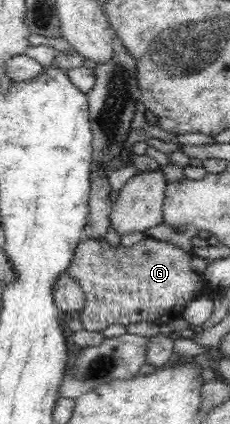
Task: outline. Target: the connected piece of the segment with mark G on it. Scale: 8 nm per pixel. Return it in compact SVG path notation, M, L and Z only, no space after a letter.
M142 237L130 249L110 247L106 240L81 240L72 251L72 261L64 269L84 292L81 309L74 315L81 318L83 329L102 332L109 325L149 321L158 326L182 316L186 303L208 291L203 273L192 269L195 253L188 253L177 245Z

